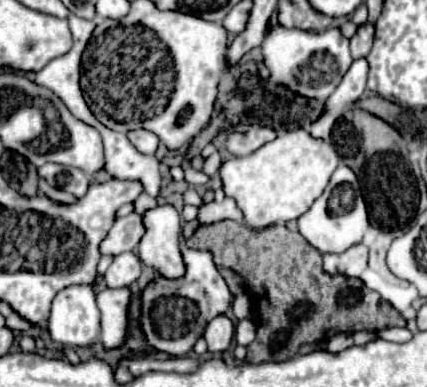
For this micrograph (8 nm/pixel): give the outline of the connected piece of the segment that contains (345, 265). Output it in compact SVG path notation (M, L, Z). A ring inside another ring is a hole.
M363 243L353 245L345 253L323 255L327 273L341 273L347 277L359 277L367 267L367 247Z

